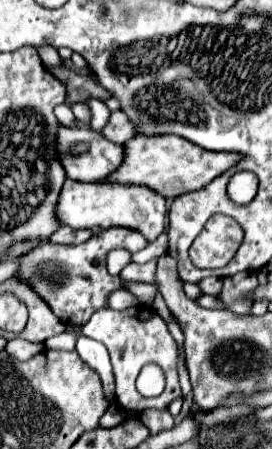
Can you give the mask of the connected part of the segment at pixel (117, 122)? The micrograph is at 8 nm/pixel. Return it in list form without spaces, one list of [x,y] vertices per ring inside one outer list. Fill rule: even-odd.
[[[113,111],[107,127],[101,131],[109,141],[113,143],[125,143],[125,139],[133,139],[137,131],[133,131],[133,123],[129,123],[129,117],[123,111]]]

